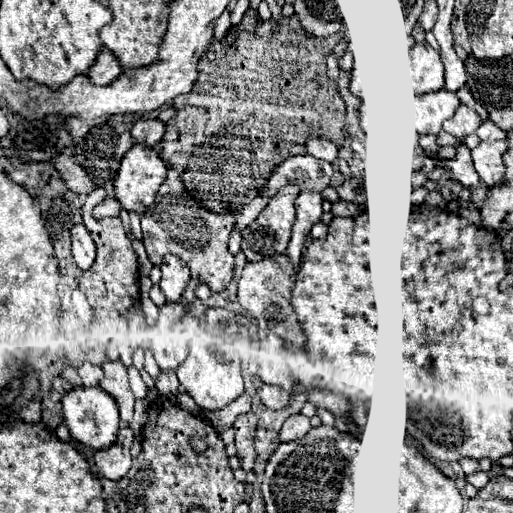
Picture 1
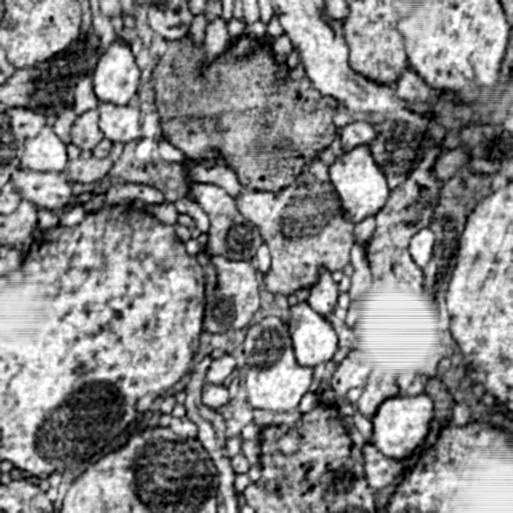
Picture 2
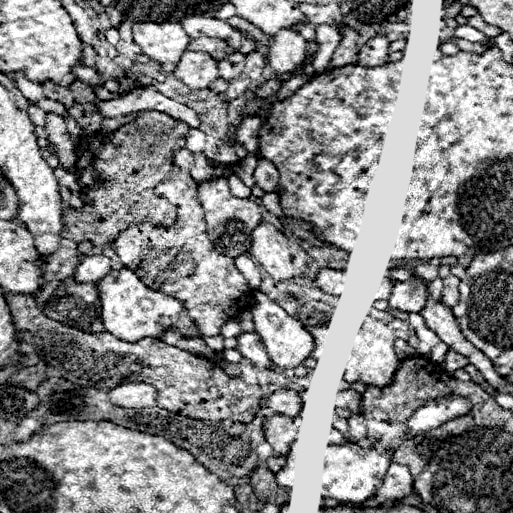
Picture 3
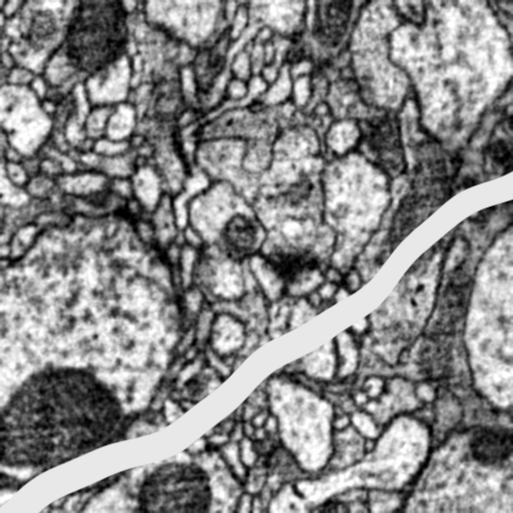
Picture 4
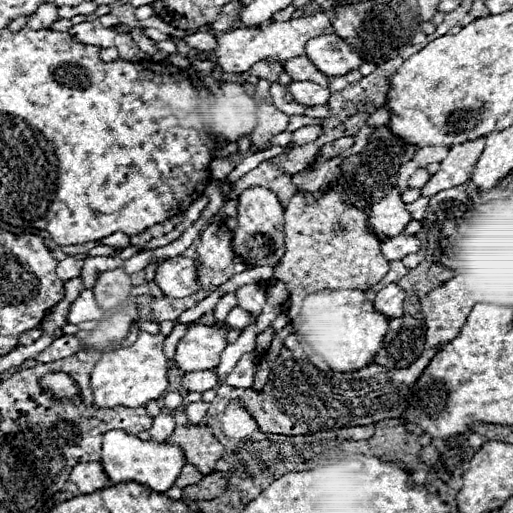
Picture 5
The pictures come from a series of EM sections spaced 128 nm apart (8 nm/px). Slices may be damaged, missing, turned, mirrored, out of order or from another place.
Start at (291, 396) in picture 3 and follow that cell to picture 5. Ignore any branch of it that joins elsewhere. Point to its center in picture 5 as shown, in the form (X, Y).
(195, 413)

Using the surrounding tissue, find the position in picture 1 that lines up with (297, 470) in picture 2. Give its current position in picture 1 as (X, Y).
(192, 471)

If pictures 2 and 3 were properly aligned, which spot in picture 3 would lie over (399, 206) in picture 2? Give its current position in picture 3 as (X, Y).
(118, 345)

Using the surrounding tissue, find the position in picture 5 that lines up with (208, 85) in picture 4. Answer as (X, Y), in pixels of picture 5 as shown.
(382, 145)

